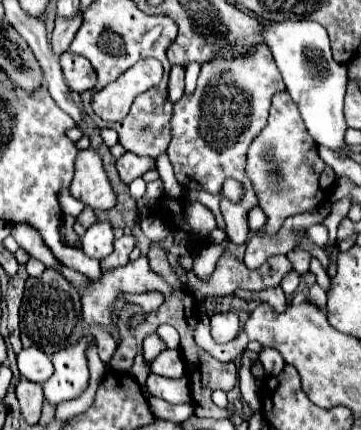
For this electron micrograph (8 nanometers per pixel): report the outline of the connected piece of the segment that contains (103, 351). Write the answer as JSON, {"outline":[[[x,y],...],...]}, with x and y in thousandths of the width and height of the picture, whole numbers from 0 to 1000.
{"outline":[[[255,758],[255,777],[260,777],[260,781],[266,781],[266,791],[271,791],[271,828],[277,828],[277,837],[288,842],[294,860],[305,860],[299,837],[310,837],[310,828],[316,828],[316,819],[321,819],[327,795],[321,795],[305,777],[294,777],[283,763],[271,763],[271,758]]]}

